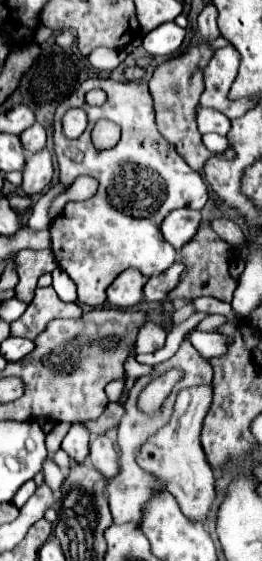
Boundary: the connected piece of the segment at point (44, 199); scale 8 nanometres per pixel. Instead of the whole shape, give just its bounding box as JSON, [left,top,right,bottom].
[28,184,66,230]

